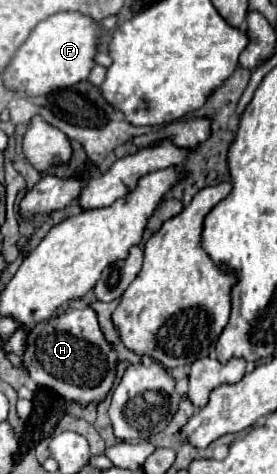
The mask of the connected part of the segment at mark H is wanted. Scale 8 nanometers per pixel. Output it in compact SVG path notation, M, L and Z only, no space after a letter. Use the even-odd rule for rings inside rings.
M91 307L69 309L59 317L37 323L27 337L23 365L29 377L39 385L51 389L67 403L99 405L113 387L117 373L117 351L105 339L97 313Z

